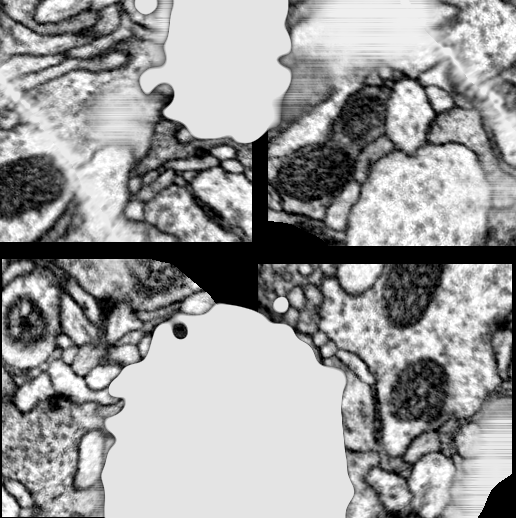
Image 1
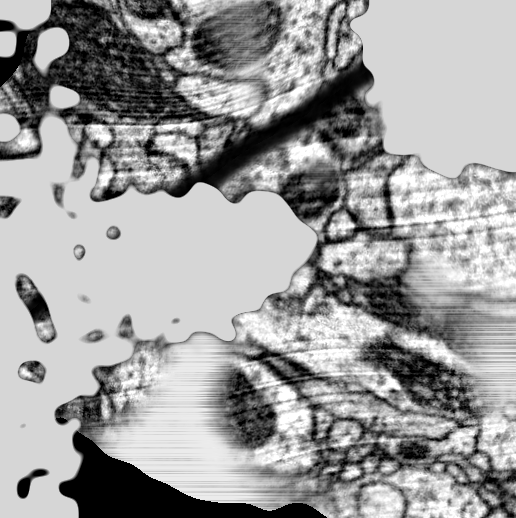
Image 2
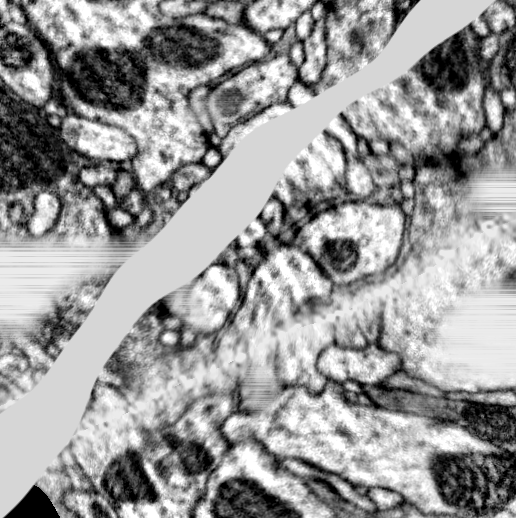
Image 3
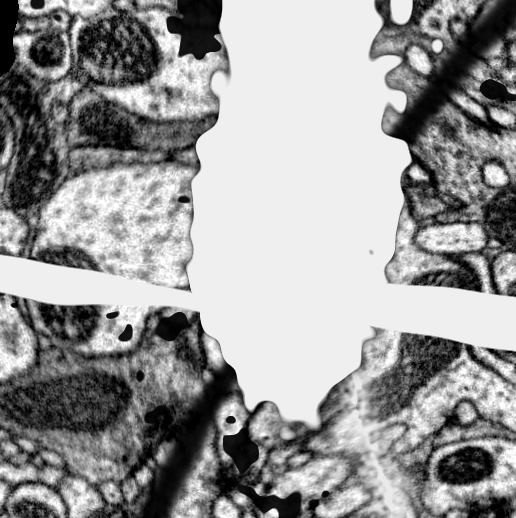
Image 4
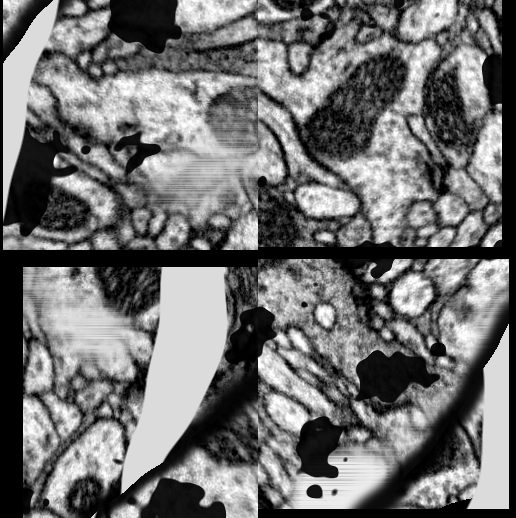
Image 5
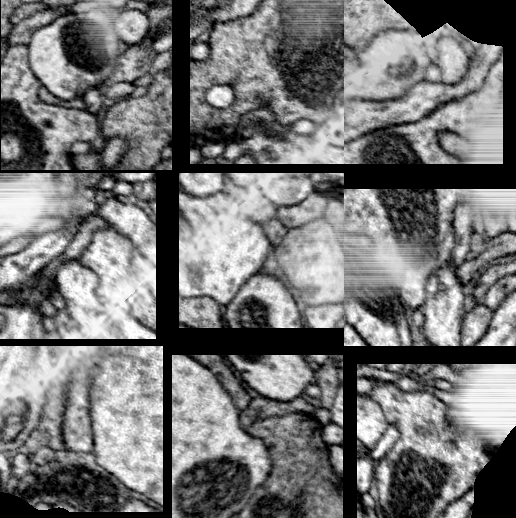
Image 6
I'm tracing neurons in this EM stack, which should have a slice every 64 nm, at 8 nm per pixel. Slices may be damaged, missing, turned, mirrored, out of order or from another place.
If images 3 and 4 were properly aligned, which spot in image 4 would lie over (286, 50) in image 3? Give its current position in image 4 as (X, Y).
(273, 452)

